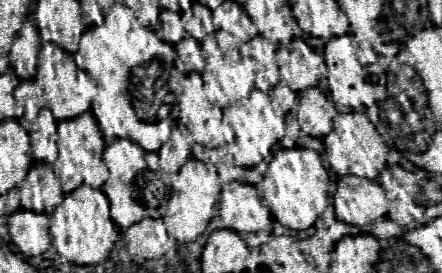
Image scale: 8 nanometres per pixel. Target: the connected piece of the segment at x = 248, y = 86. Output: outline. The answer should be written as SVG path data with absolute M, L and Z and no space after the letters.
M217 31L215 35L207 37L203 43L203 55L205 55L205 71L201 73L203 83L205 83L205 97L225 109L225 107L237 107L237 103L245 103L249 99L251 91L255 89L255 79L257 79L257 63L251 55L251 45L239 41L237 37Z

